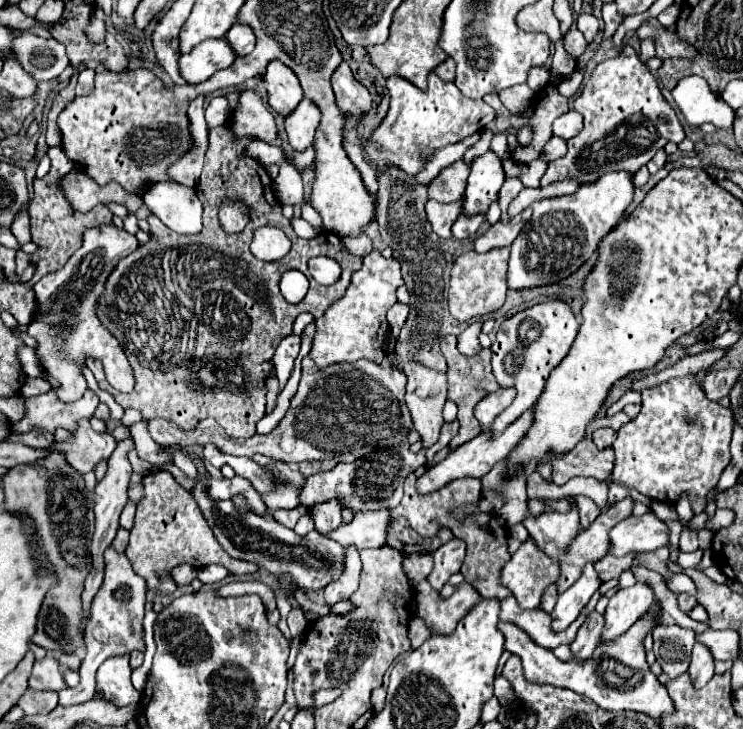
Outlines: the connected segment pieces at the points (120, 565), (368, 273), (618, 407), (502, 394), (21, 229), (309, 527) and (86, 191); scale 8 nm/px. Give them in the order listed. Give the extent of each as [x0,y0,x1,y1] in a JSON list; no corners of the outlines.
[[59,547,147,705],[311,251,403,367],[607,391,641,415],[475,389,515,433],[11,203,29,245],[295,511,313,535],[63,169,143,213]]

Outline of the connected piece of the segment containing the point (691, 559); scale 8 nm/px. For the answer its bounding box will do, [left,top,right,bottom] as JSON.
[677,549,703,567]

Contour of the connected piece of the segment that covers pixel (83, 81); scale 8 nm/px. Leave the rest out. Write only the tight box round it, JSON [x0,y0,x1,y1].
[77,69,95,95]

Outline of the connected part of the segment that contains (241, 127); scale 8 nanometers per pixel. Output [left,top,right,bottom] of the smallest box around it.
[229,91,277,143]

